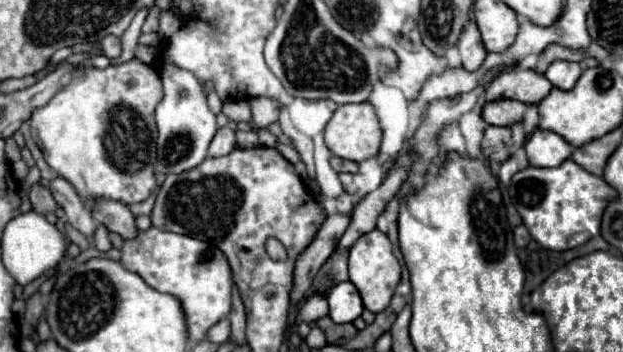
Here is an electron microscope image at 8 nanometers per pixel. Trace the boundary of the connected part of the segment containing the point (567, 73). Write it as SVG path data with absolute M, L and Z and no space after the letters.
M555 61L545 71L545 77L551 81L553 87L563 89L563 91L569 91L577 83L577 77L581 77L581 67L579 67L579 63Z

